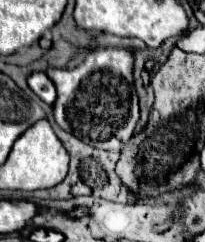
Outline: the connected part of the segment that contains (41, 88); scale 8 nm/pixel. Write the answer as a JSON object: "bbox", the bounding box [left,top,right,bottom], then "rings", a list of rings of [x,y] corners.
{"bbox":[28,71,56,105],"rings":[[[42,71],[32,73],[32,75],[28,77],[28,85],[30,85],[30,89],[32,89],[44,103],[52,105],[52,103],[56,101],[56,89],[54,89],[52,81],[46,77],[46,73],[42,73]]]}

